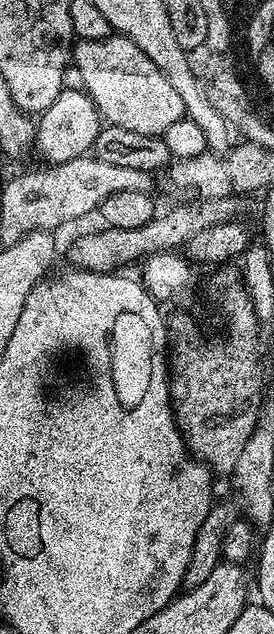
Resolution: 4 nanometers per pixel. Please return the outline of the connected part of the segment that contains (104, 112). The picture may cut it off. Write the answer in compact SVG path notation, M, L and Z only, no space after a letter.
M128 38L77 41L70 51L70 62L78 68L82 90L92 98L107 125L163 136L174 120L185 117L182 96L158 72L158 64Z

